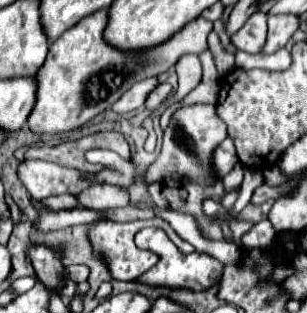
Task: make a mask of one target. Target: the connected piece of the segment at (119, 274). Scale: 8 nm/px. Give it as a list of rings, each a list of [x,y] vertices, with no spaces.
[[[154,217],[150,221],[130,221],[130,223],[114,223],[110,219],[108,221],[100,221],[100,223],[96,223],[94,227],[88,229],[88,239],[90,239],[92,251],[104,261],[104,265],[106,265],[106,269],[108,269],[108,273],[110,273],[112,279],[118,279],[118,281],[136,279],[136,277],[140,277],[142,273],[146,273],[146,271],[154,267],[158,261],[156,254],[150,253],[150,251],[142,251],[142,249],[138,249],[134,245],[134,235],[138,233],[138,225],[154,225],[154,227],[160,227],[160,229],[164,229],[168,233],[168,237],[170,237],[180,252],[190,254],[195,251],[195,248],[190,243],[180,239],[174,233],[174,229],[168,223],[164,223],[162,219],[158,219],[158,217]]]

